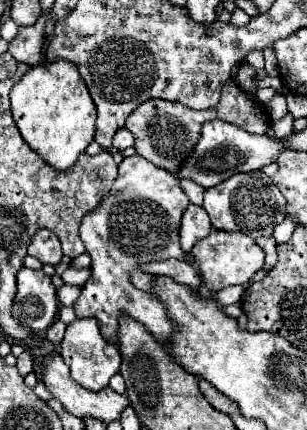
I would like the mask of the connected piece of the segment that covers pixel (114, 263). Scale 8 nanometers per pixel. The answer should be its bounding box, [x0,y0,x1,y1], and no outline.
[72,154,188,342]

